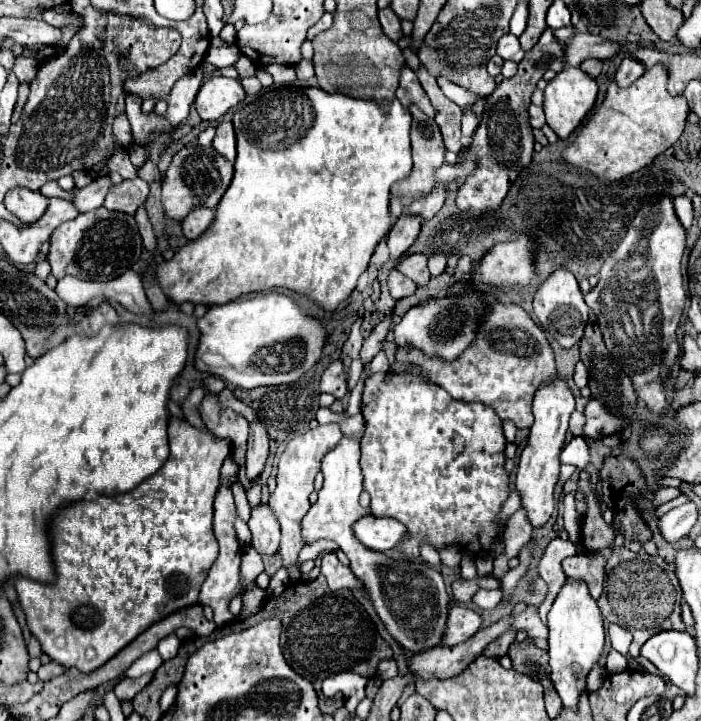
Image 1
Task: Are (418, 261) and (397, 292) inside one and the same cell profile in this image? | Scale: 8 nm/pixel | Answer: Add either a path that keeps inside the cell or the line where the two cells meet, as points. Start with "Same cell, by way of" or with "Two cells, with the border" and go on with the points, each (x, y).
Two cells, with the border (396, 267), (402, 274), (405, 274), (408, 278), (414, 279), (414, 282), (417, 282), (419, 287)

